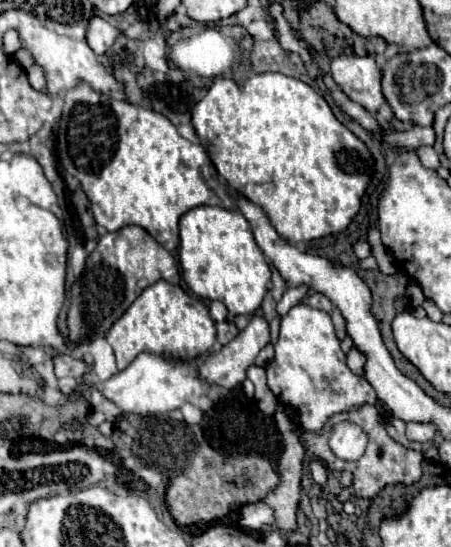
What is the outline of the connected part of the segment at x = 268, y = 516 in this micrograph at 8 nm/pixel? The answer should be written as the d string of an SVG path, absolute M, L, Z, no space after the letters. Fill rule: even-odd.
M265 501L245 505L241 509L241 521L239 523L241 523L241 527L245 527L249 531L259 531L261 527L271 527L273 521L275 521L273 509Z

